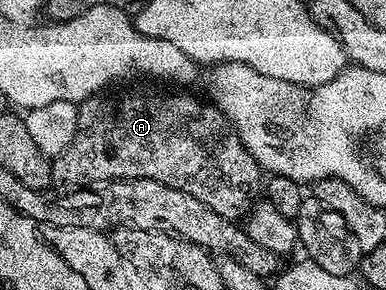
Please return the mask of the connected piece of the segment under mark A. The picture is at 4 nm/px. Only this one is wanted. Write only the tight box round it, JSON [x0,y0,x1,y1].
[53,88,264,220]

